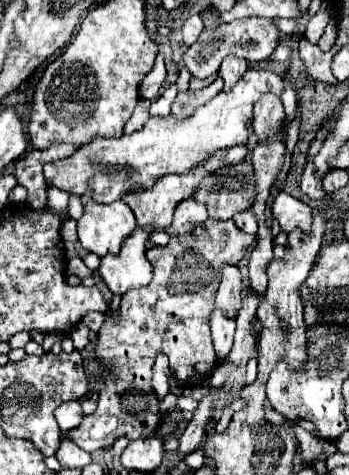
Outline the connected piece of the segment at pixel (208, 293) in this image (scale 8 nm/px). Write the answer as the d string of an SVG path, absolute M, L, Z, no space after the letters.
M207 219L203 225L197 225L191 233L181 237L171 237L167 245L151 245L147 249L147 259L153 265L153 279L149 285L139 287L135 291L129 291L121 299L119 311L111 311L105 315L103 327L97 331L97 345L95 345L95 363L97 363L97 385L99 385L99 397L97 397L97 411L91 415L85 415L81 425L71 429L67 435L85 451L93 453L97 449L109 447L115 439L127 437L127 439L139 439L139 437L155 437L155 431L161 421L159 413L159 401L155 395L155 389L151 385L151 367L155 363L155 357L159 353L165 353L169 357L169 369L171 377L183 385L197 385L207 379L217 369L217 353L213 347L213 337L209 329L207 317L211 315L211 309L215 307L215 289L219 287L219 265L223 263L235 263L235 251L233 247L239 247L239 261L243 259L245 251L253 245L255 235L247 235L237 229L237 225L227 219Z

